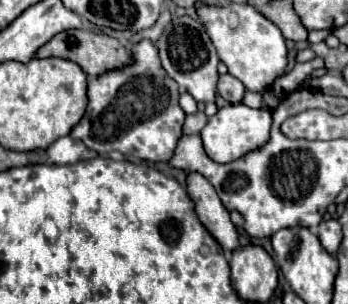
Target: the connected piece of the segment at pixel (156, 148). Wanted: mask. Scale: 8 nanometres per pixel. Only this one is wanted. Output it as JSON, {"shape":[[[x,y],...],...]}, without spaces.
{"shape":[[[141,39],[139,43],[131,45],[131,63],[121,69],[111,69],[103,75],[89,77],[89,105],[83,115],[83,119],[73,127],[71,137],[83,141],[91,151],[97,155],[109,155],[113,151],[119,151],[129,161],[169,161],[173,157],[175,145],[181,137],[181,127],[185,121],[185,113],[179,107],[179,91],[175,81],[167,77],[167,71],[163,69],[159,61],[159,53],[153,41]]]}

